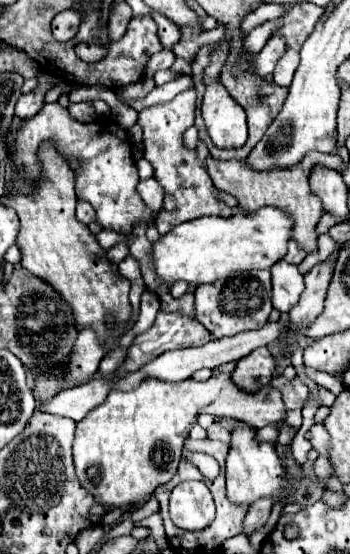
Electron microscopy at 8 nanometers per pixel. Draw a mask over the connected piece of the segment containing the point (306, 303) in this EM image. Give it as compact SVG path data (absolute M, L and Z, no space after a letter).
M334 256L316 264L304 276L306 288L304 288L296 308L290 310L290 322L292 324L312 322L322 312L324 300L326 300L326 290L328 290L328 284L332 280L332 270L334 270Z

